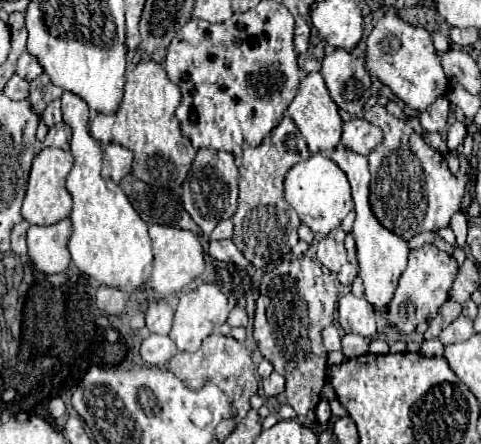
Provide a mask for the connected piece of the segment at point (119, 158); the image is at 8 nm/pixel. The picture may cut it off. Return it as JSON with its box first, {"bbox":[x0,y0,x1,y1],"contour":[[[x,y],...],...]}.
{"bbox":[102,144,133,182],"contour":[[[107,144],[103,150],[105,156],[103,156],[102,177],[111,179],[113,182],[121,182],[121,178],[131,172],[133,152],[117,144]]]}

